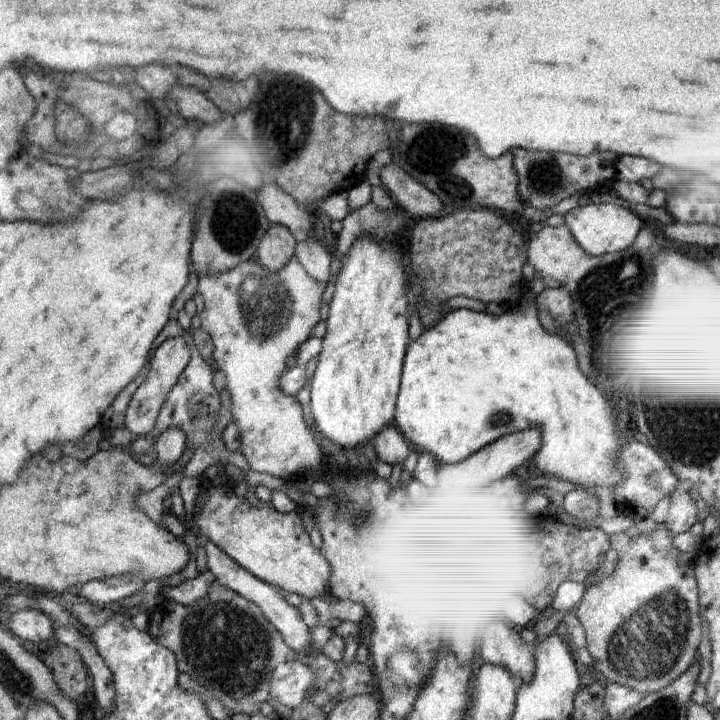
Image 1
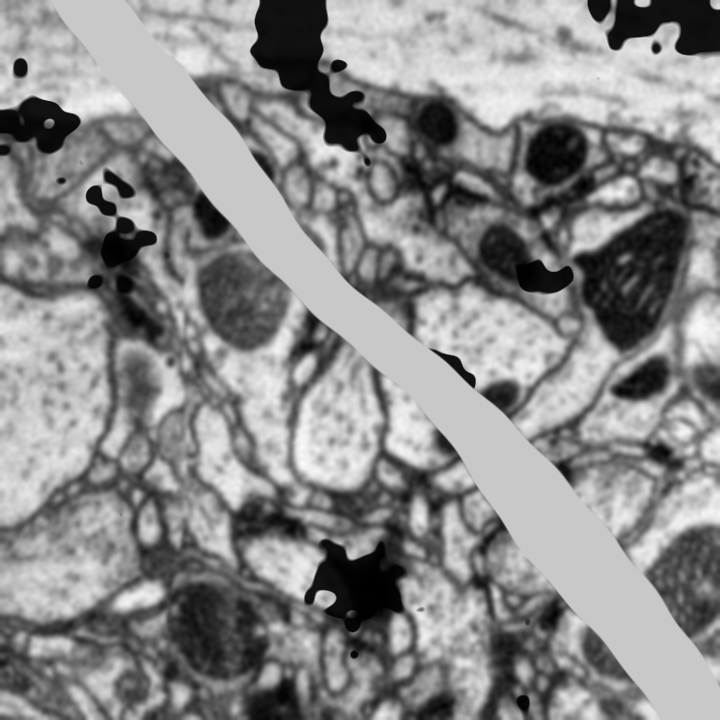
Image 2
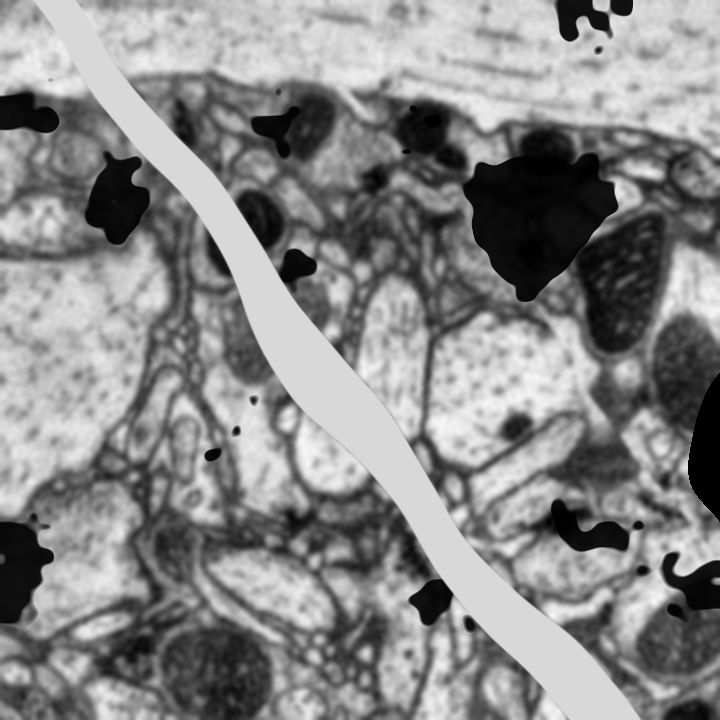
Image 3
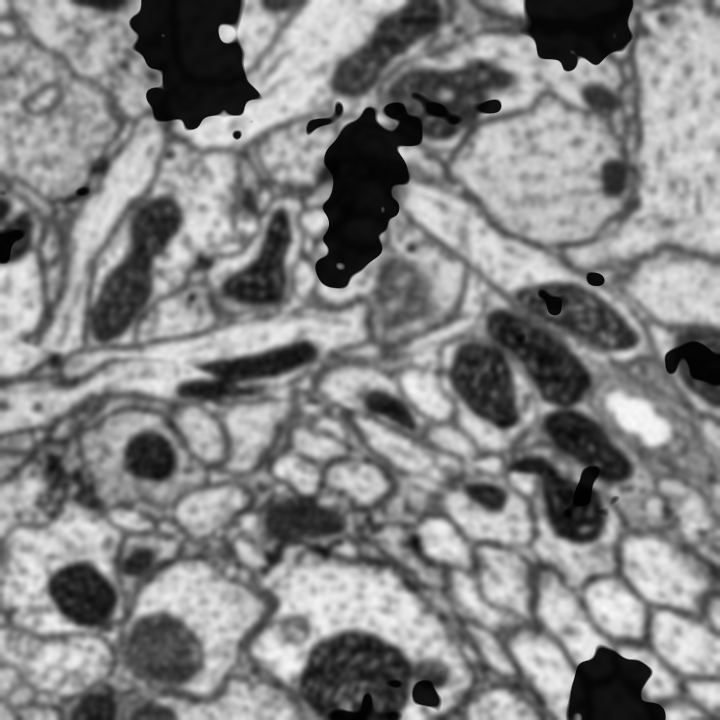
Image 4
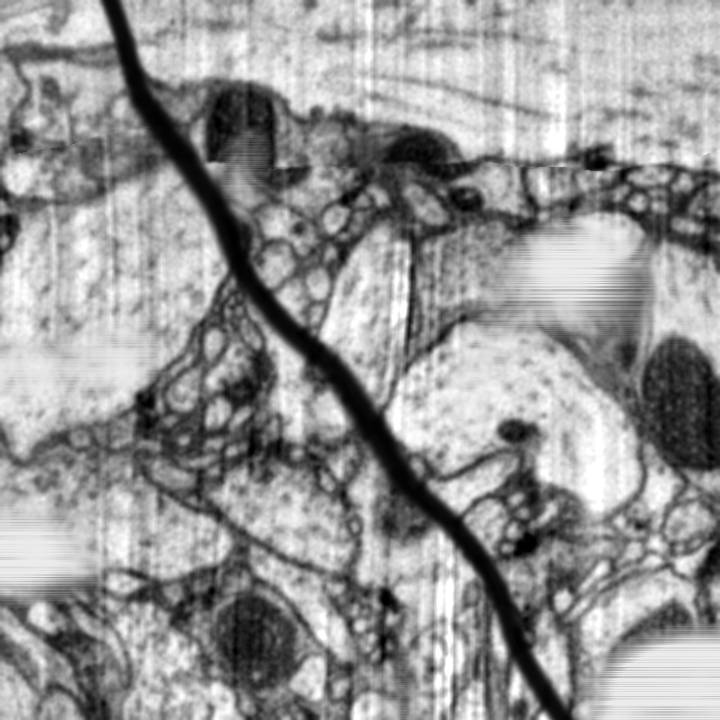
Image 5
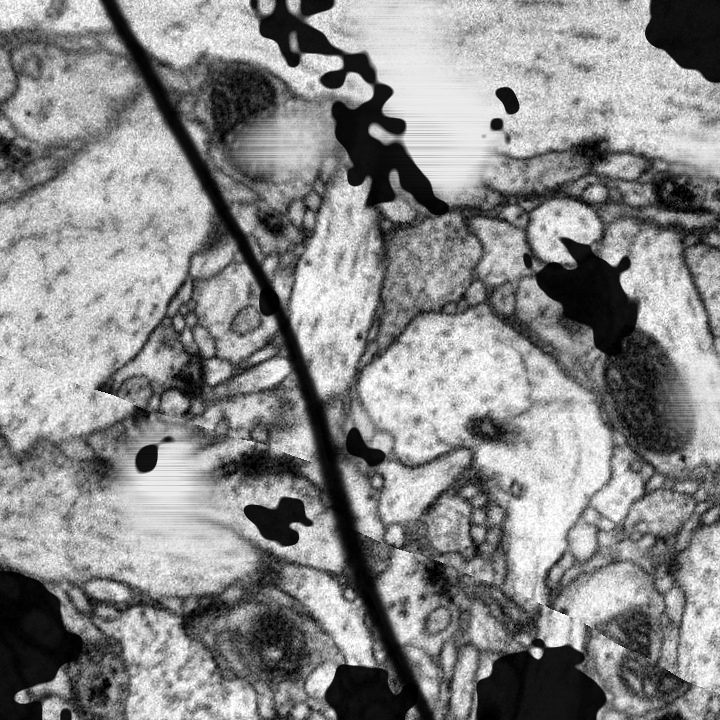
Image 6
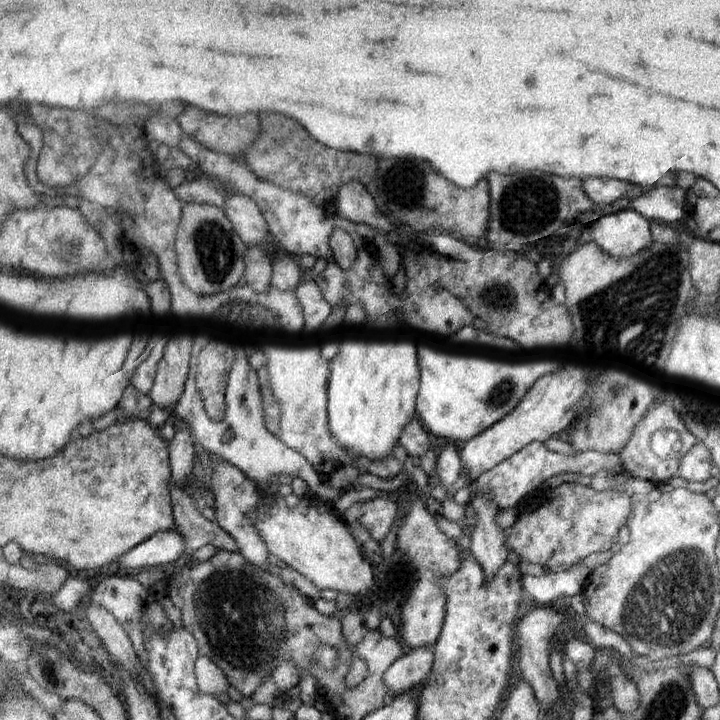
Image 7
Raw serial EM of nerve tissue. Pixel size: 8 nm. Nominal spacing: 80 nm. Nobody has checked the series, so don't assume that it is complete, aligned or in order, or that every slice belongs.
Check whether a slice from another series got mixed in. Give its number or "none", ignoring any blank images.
4

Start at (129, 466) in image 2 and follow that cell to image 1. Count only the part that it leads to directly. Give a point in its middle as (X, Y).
(169, 361)

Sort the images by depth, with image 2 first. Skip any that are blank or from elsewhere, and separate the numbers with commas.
2, 7, 3, 1, 5, 6

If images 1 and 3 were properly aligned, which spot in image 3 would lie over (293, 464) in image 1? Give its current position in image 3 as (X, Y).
(277, 502)

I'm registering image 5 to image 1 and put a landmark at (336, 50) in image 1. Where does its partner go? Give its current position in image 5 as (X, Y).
(299, 63)

